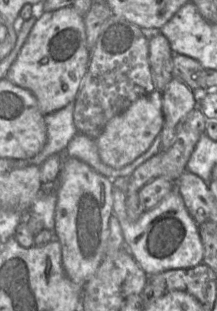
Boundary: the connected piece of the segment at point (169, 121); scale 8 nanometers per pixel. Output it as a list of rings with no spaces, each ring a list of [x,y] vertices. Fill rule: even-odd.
[[[173,77],[162,92],[164,125],[176,127],[198,106],[200,95],[182,80]]]

